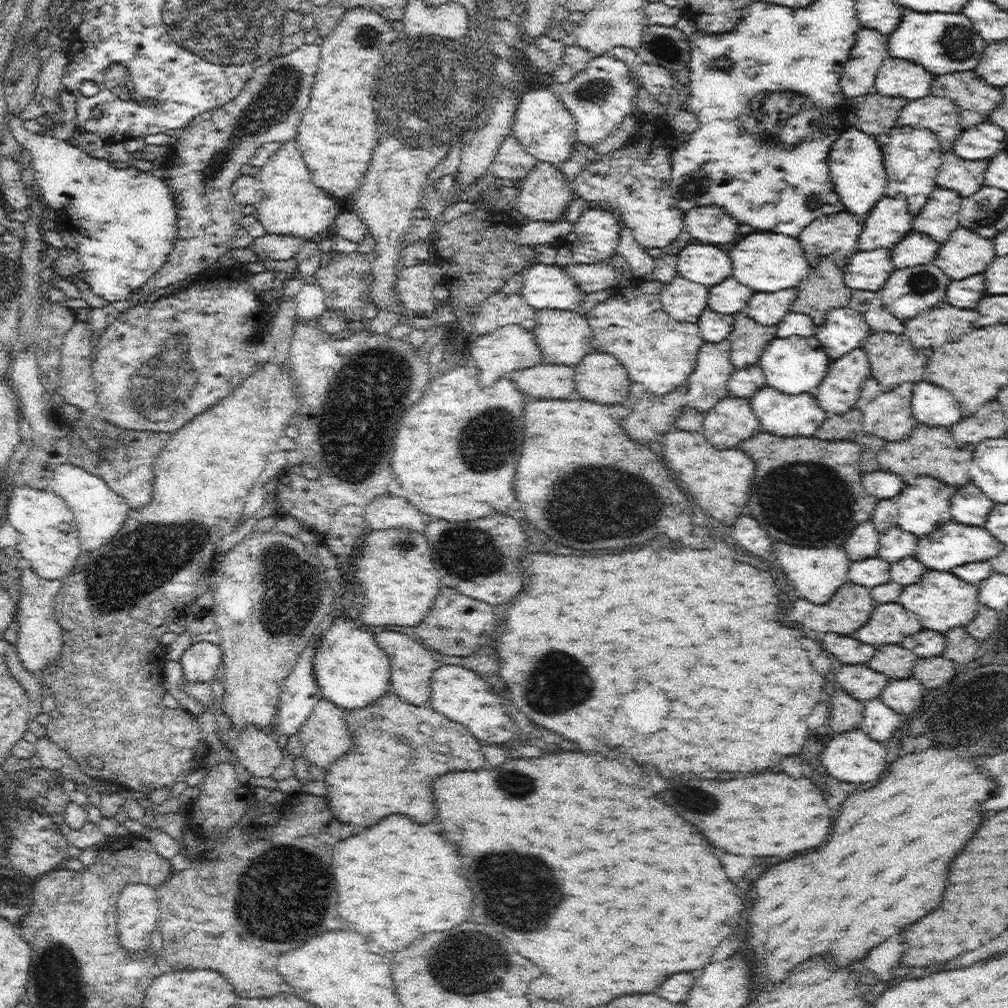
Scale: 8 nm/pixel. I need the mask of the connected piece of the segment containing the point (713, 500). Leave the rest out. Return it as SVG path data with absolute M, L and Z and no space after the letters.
M702 431L667 432L664 442L664 456L672 474L682 482L682 486L696 498L696 502L723 525L732 526L737 521L740 510L748 502L748 490L754 480L754 468L750 456L742 450L716 450L708 442Z

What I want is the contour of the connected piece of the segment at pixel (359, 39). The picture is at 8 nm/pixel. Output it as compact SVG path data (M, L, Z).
M356 7L348 12L330 35L319 41L322 52L310 106L298 125L295 141L307 164L313 184L333 198L350 198L362 186L375 150L376 112L372 106L372 84L378 60L399 34L376 11Z

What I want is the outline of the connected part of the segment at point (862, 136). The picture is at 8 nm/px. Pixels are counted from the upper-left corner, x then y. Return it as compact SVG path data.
M854 125L840 134L828 152L828 168L834 190L841 199L841 205L848 212L860 217L870 213L870 208L882 200L887 186L880 145L874 136L862 132Z

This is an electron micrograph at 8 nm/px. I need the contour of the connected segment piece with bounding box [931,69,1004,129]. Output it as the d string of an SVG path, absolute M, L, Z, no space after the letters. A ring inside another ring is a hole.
M974 70L964 74L935 75L931 88L932 95L948 97L956 102L959 123L964 129L988 121L1004 98L1001 87L986 82Z

